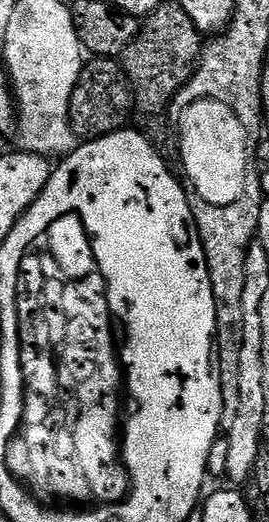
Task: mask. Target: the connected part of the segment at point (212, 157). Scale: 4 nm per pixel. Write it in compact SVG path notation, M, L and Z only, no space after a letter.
M193 99L186 106L178 122L180 156L184 170L196 188L196 196L216 207L238 201L244 192L250 167L246 130L223 99Z

